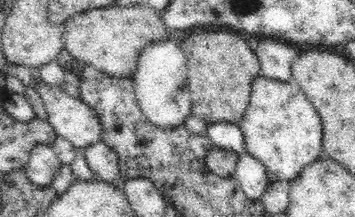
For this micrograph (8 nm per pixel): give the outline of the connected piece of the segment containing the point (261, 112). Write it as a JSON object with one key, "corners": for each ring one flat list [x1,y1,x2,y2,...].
{"corners":[[264,76,252,80,250,103,240,122,246,152,260,161,278,180,291,182,304,167,320,159,323,126,316,108,296,81,288,83]]}

